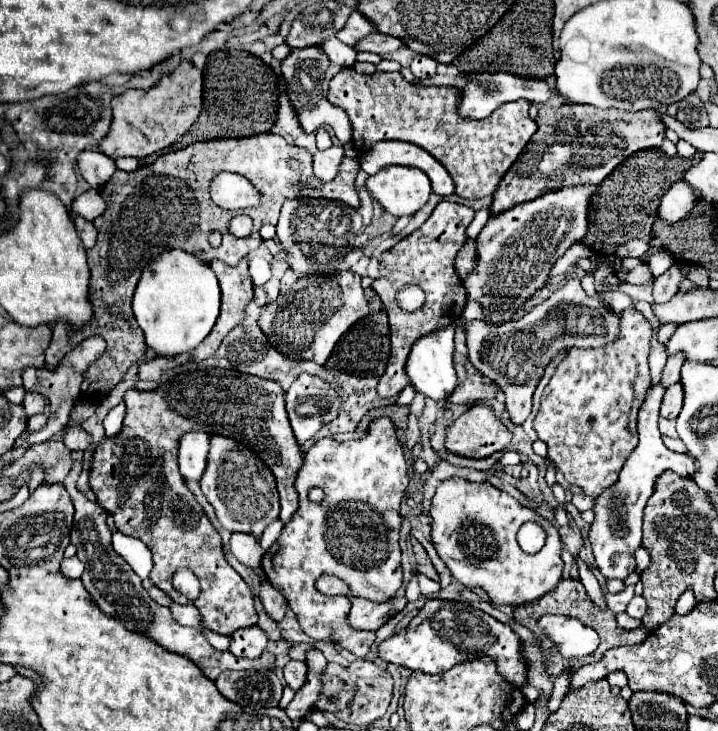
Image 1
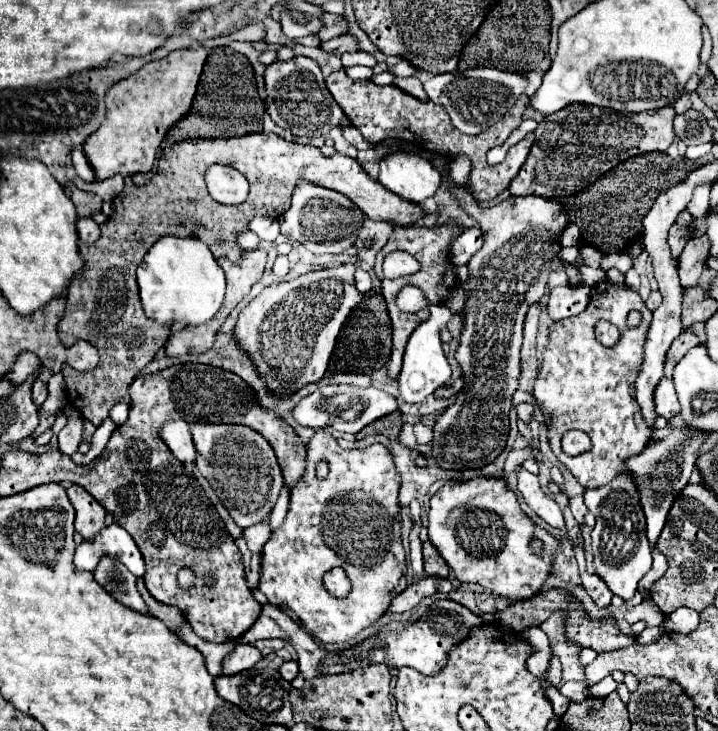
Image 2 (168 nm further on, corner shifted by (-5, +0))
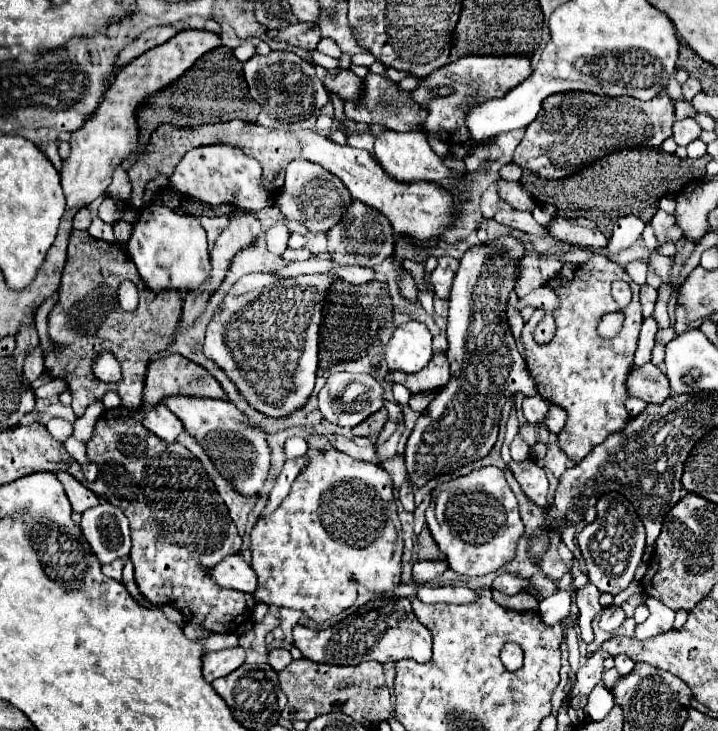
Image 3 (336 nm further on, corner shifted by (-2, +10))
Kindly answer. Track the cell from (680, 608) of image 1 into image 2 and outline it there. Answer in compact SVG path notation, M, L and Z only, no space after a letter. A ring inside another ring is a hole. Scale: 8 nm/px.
M689 608L675 610L663 622L663 626L665 626L667 632L679 632L679 634L693 632L697 628L697 624L699 624L699 614L695 610L689 610Z

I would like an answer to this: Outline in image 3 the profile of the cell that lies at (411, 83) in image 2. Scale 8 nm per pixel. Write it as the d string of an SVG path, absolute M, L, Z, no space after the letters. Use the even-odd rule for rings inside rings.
M368 74L364 78L364 94L362 94L362 106L366 108L366 114L362 114L362 120L364 124L380 124L388 130L422 130L426 134L428 140L430 140L430 146L432 150L439 156L443 157L448 153L449 146L446 142L442 142L438 136L426 132L422 126L428 111L426 108L420 108L420 106L410 98L410 92L400 90L398 88L398 82L392 82L388 80L386 76L382 74ZM378 106L382 106L384 110L378 110ZM408 112L408 114L406 114Z

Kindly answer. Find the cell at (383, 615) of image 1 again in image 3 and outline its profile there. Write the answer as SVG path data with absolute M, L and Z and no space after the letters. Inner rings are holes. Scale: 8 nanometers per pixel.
M434 560L434 562L414 562L412 566L412 580L418 584L430 582L438 576L444 574L444 570L448 568L448 564L444 560Z

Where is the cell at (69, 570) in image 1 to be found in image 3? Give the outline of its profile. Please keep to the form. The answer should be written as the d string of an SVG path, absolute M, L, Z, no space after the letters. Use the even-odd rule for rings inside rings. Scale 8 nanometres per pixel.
M112 504L88 508L82 514L80 530L102 564L130 556L130 528L124 512Z

